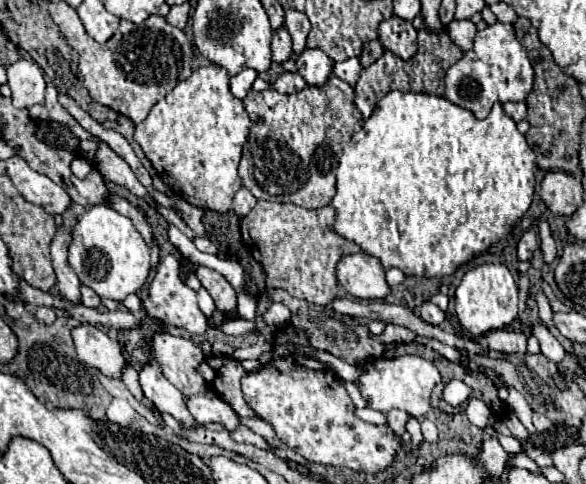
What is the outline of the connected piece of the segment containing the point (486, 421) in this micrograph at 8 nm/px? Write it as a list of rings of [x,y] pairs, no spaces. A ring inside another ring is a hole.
[[[470,397],[466,403],[466,417],[470,419],[470,423],[478,425],[478,427],[486,427],[490,425],[490,409],[482,399]]]

